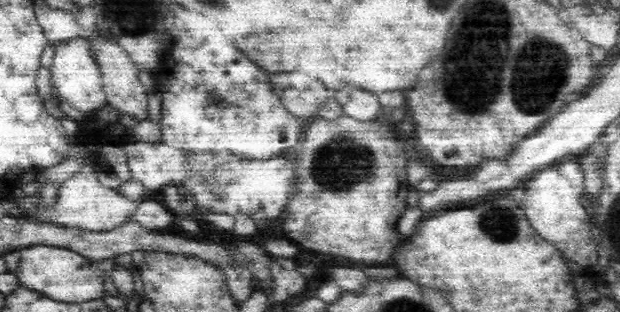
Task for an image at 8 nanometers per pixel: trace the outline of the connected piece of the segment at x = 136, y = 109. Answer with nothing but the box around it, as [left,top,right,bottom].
[94,34,157,126]

